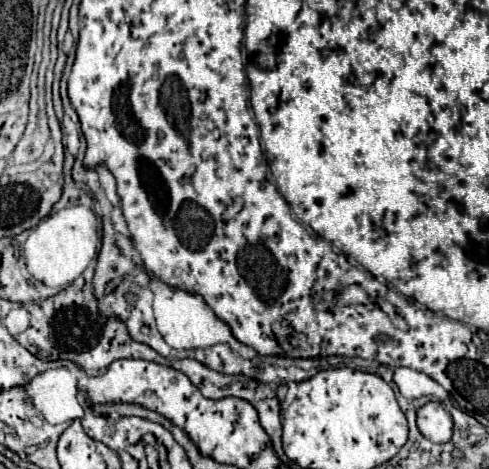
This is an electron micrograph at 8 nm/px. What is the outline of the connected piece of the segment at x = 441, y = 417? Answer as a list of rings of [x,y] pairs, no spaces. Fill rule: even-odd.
[[[428,402],[418,410],[418,428],[432,442],[448,442],[452,436],[452,418],[442,404]]]

